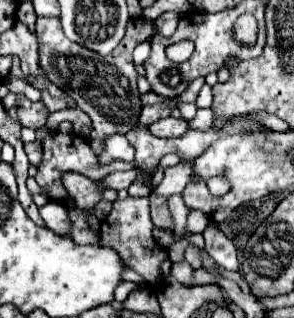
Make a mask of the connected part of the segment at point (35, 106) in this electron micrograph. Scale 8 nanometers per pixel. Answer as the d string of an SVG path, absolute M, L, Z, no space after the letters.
M22 99L18 103L18 119L22 127L42 127L48 121L48 109L42 101L32 103L30 99Z

